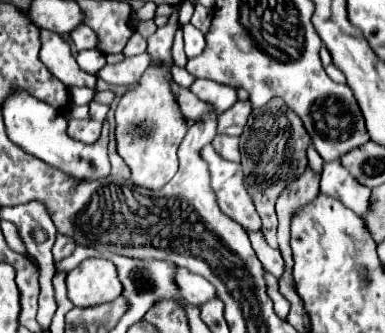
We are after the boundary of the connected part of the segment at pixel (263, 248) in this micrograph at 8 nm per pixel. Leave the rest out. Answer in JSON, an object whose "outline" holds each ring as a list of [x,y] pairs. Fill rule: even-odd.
{"outline":[[[245,230],[245,232],[247,232],[247,236],[249,236],[249,240],[251,240],[251,244],[253,244],[253,248],[255,248],[255,254],[257,254],[257,258],[261,260],[263,268],[265,268],[269,274],[273,274],[275,278],[281,278],[281,272],[283,272],[281,252],[275,250],[275,248],[271,248],[271,246],[265,242],[261,230],[257,230],[257,232]]]}

